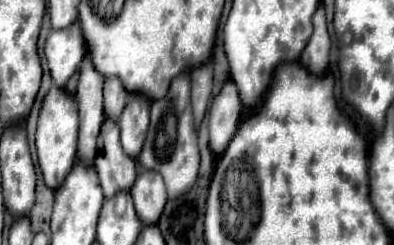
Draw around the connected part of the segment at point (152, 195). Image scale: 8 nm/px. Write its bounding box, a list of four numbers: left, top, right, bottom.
[130,171,166,225]

